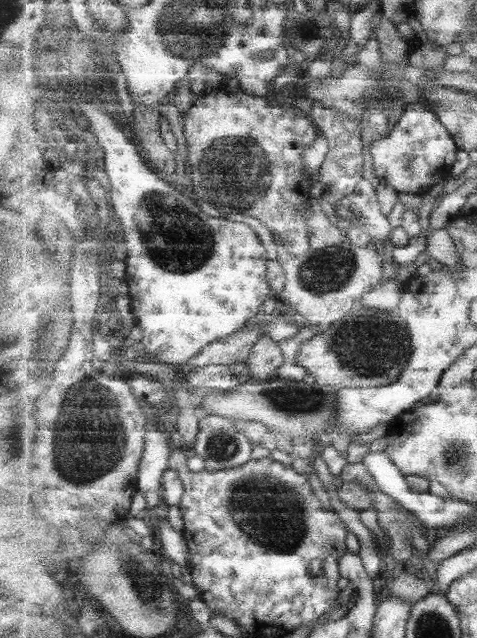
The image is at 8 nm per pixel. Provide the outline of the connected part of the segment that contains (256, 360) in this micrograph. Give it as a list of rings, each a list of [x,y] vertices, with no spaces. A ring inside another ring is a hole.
[[[262,335],[253,347],[246,364],[249,376],[254,382],[263,382],[276,376],[276,372],[286,365],[278,341],[268,335]]]

